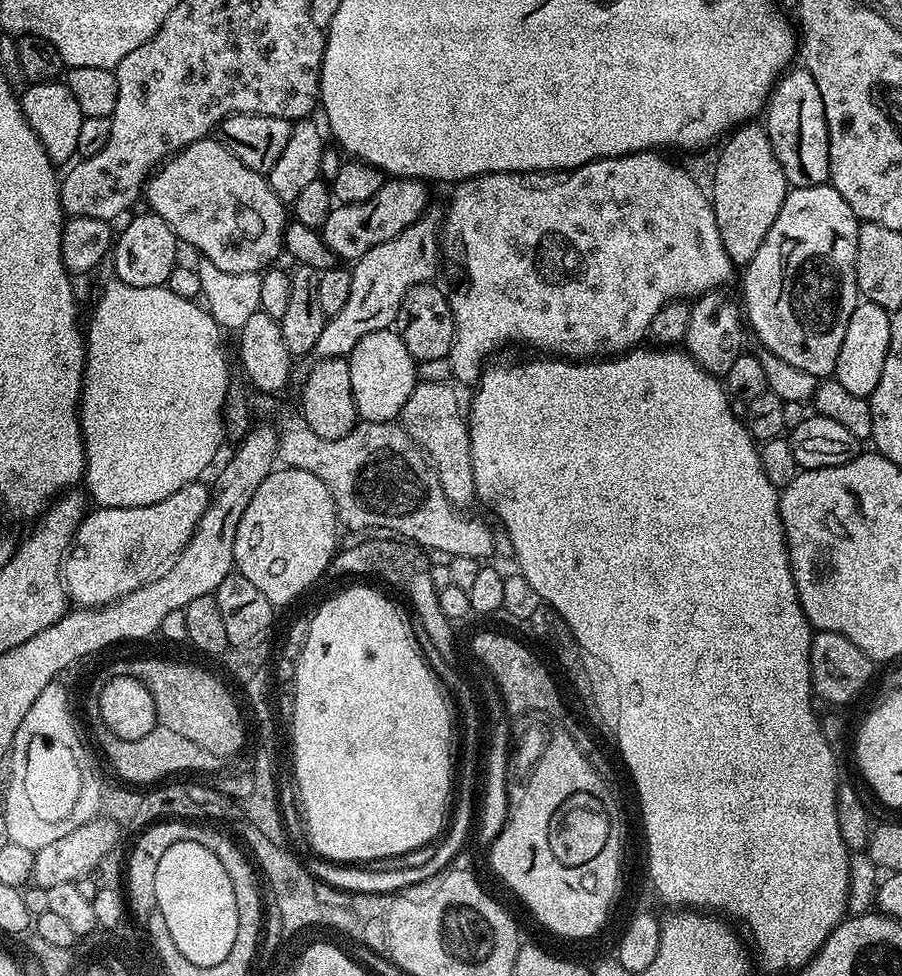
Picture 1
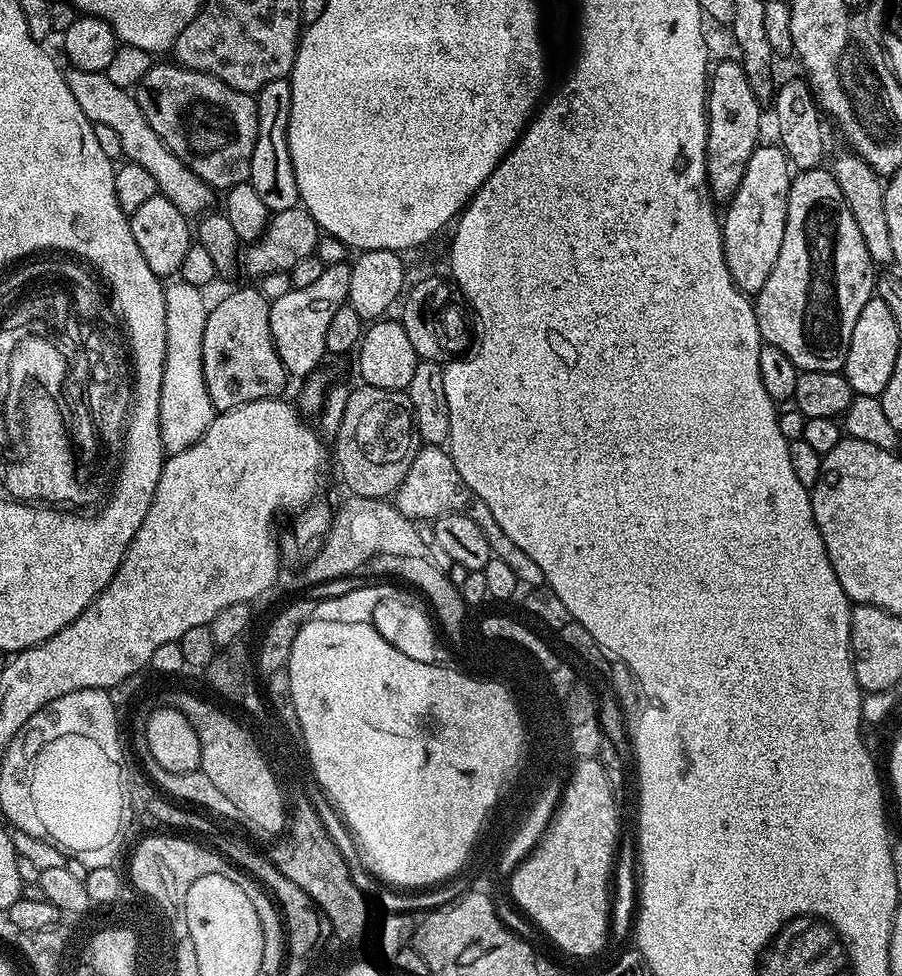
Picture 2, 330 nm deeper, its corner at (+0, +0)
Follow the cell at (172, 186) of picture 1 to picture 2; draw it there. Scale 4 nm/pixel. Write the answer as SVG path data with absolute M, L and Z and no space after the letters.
M68 66L63 69L63 74L66 86L70 86L70 94L74 94L78 106L82 106L82 114L86 114L86 118L91 120L93 125L110 126L115 130L118 139L122 141L124 156L131 163L143 166L149 171L156 182L159 195L174 202L174 206L178 206L178 210L182 210L182 214L189 218L200 218L213 207L211 204L214 190L209 184L202 182L198 174L191 172L160 141L154 130L150 130L150 122L146 122L146 114L142 114L131 91L114 86L107 72L78 70Z

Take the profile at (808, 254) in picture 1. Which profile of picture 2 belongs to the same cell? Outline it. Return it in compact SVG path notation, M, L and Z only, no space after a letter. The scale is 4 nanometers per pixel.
M821 166L796 172L786 206L782 250L766 286L754 298L761 341L778 346L801 372L840 372L854 322L862 306L873 299L877 279L861 231L831 171Z

